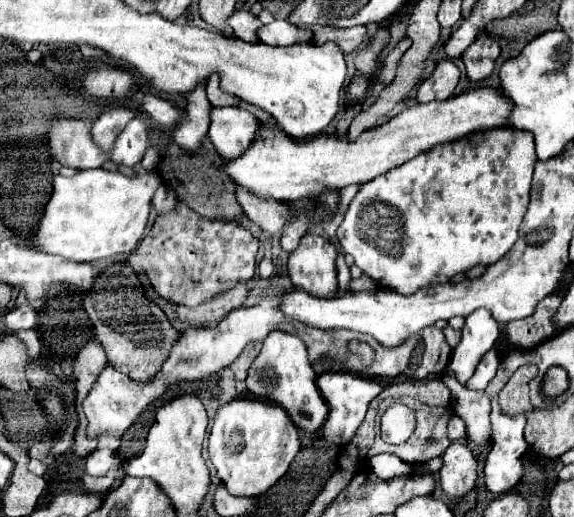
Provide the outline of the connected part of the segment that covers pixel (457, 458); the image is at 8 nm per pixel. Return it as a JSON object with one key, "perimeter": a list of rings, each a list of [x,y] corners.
{"perimeter":[[[453,442],[443,454],[443,468],[439,470],[439,482],[449,500],[463,498],[473,490],[477,480],[477,460],[467,444]]]}

